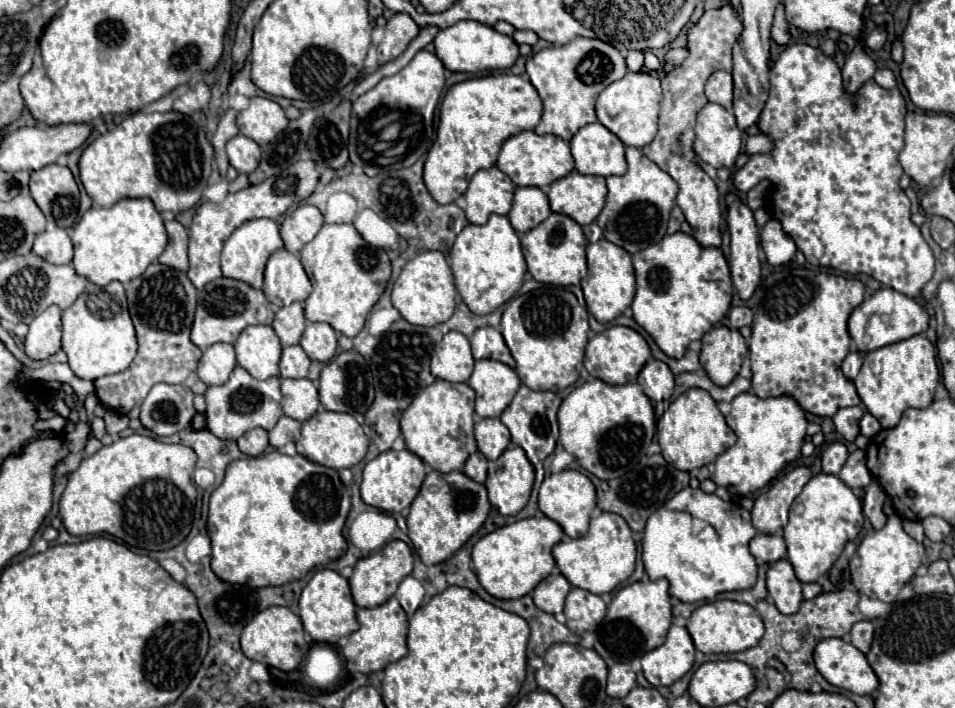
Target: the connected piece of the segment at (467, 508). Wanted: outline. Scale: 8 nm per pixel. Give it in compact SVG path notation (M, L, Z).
M437 470L429 472L417 498L413 500L407 516L409 538L423 564L439 564L449 560L485 522L489 514L487 490L483 484L473 482L461 470L441 474Z

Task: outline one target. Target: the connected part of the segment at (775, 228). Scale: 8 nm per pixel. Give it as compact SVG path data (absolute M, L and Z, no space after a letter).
M769 218L769 222L759 232L759 238L761 238L761 248L771 266L783 266L795 256L797 246L787 234L783 234L779 220Z

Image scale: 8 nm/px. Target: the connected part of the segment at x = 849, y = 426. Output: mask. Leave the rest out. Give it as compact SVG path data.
M851 406L851 408L841 408L835 416L833 416L833 424L837 428L837 432L845 438L845 440L855 440L855 436L859 434L859 420L863 416L863 408L861 406Z

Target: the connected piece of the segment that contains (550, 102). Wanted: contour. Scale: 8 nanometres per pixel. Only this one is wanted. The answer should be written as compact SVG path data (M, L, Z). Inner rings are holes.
M575 38L565 46L549 46L527 60L531 84L543 100L543 118L535 128L537 134L553 134L569 140L579 128L597 120L595 100L599 92L627 74L625 58L617 48L593 38Z

